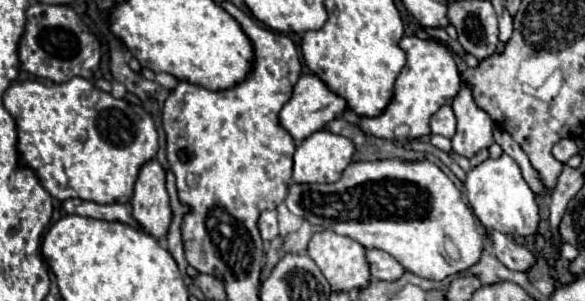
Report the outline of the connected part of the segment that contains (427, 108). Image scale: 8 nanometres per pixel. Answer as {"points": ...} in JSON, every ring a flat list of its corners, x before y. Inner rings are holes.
{"points":[[402,37,400,47,406,51,408,61,406,67,400,71,396,85,394,85,394,99,386,107,386,111,378,117,362,117,360,125,364,133,382,137,382,139,394,139,394,129,402,123,410,125,410,137,426,137,430,133,430,117,442,107,448,105,460,89,460,73,454,61,454,53,448,45,442,41,430,41,420,37]]}

